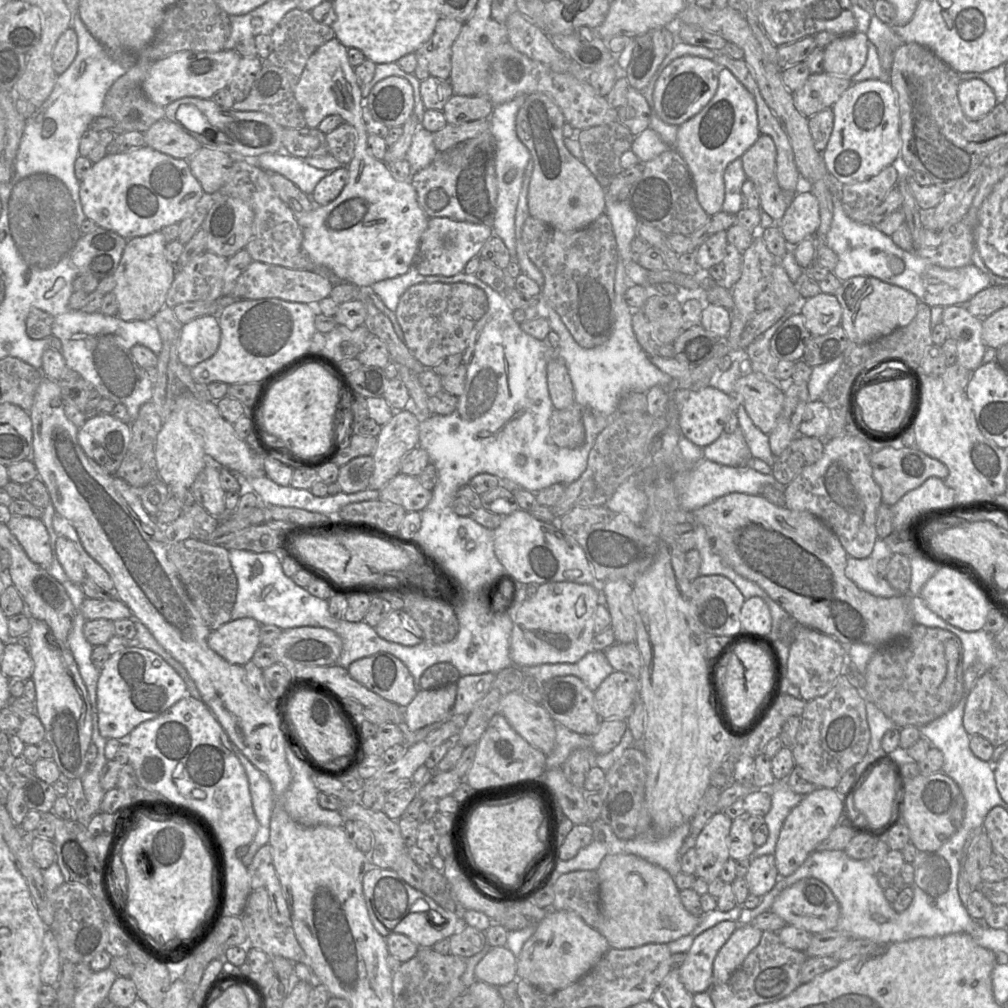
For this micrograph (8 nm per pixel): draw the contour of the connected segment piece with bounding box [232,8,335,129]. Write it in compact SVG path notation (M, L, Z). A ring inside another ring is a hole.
M296 8L284 15L271 37L273 50L262 60L249 95L243 101L235 102L232 110L264 112L284 128L305 128L306 121L302 108L295 99L295 89L310 56L318 47L335 38L335 32L331 26L317 22L310 12Z

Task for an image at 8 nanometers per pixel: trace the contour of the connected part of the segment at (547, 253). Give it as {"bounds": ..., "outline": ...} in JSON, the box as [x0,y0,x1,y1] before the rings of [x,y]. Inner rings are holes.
{"bounds":[522,213,619,348],"outline":[[[606,213],[586,228],[562,232],[549,224],[529,216],[522,227],[525,252],[544,277],[541,302],[552,307],[579,346],[595,348],[608,341],[615,324],[615,276],[619,260],[612,223]]]}

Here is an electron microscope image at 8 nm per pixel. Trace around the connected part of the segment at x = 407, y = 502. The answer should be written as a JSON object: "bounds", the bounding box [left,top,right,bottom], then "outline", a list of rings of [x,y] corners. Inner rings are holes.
{"bounds":[379,473,432,512],"outline":[[[399,473],[380,490],[379,499],[401,505],[407,512],[421,512],[432,498],[432,491],[424,488],[417,477]]]}

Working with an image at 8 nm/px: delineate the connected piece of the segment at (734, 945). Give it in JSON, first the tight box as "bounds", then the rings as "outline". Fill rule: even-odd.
{"bounds":[713,924,762,984],"outline":[[[752,924],[738,925],[713,962],[713,984],[725,983],[759,944],[762,932]]]}

